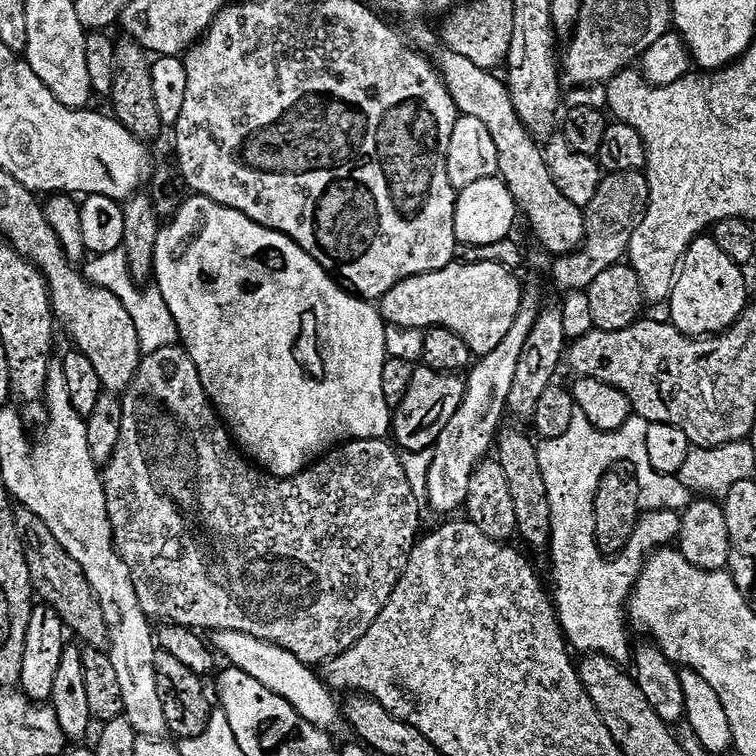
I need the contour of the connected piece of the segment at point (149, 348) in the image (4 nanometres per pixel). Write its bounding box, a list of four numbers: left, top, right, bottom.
[82,248,179,355]

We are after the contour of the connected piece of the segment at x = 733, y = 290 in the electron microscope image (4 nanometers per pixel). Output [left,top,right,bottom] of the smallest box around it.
[666,235,750,338]

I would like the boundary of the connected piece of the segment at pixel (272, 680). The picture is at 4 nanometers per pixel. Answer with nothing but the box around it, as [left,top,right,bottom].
[210,632,342,730]

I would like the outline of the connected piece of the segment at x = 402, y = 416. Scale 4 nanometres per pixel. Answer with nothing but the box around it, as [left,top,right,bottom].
[390,366,467,453]

